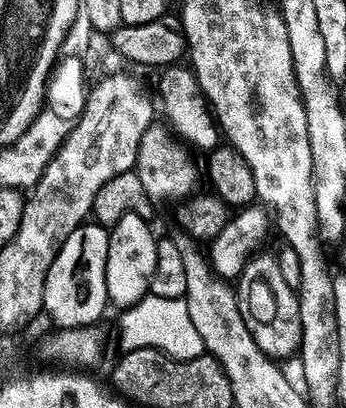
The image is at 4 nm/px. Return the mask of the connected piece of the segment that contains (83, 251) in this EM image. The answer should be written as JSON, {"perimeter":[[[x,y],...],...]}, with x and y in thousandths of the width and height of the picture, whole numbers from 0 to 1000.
{"perimeter":[[[249,544],[176,596],[124,711],[127,772],[156,784],[165,804],[254,804],[283,792],[315,745],[309,721],[309,603],[318,561],[301,549]]]}

